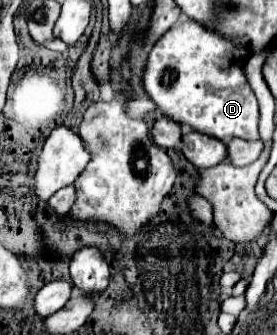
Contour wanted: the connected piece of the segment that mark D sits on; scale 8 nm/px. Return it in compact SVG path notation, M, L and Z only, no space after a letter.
M180 19L152 47L142 85L162 117L216 139L260 139L258 103L242 77L248 49L238 49L230 39L214 35L194 19Z

